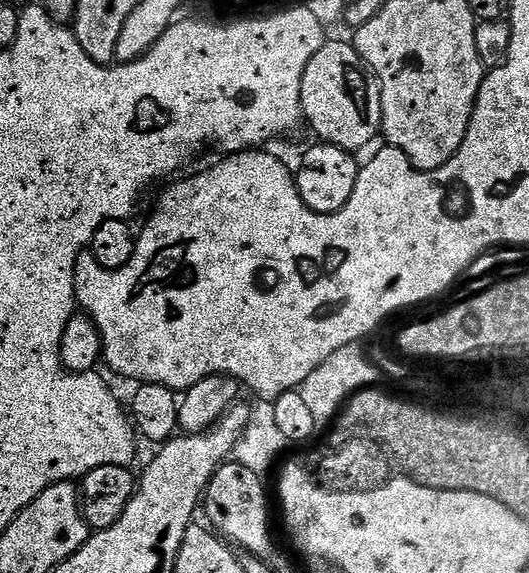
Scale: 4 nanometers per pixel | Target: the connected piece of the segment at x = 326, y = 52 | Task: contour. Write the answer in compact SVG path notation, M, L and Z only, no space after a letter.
M328 40L309 59L305 75L301 79L301 107L304 122L325 145L336 145L348 151L363 149L374 137L380 136L381 91L379 83L369 72L354 44L347 41Z

